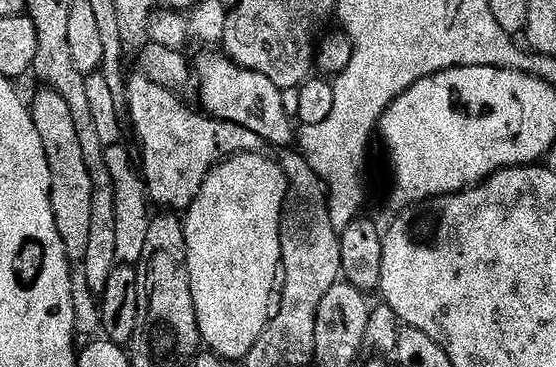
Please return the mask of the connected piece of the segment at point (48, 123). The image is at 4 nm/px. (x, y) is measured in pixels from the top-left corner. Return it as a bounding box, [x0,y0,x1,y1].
[28,87,93,263]

